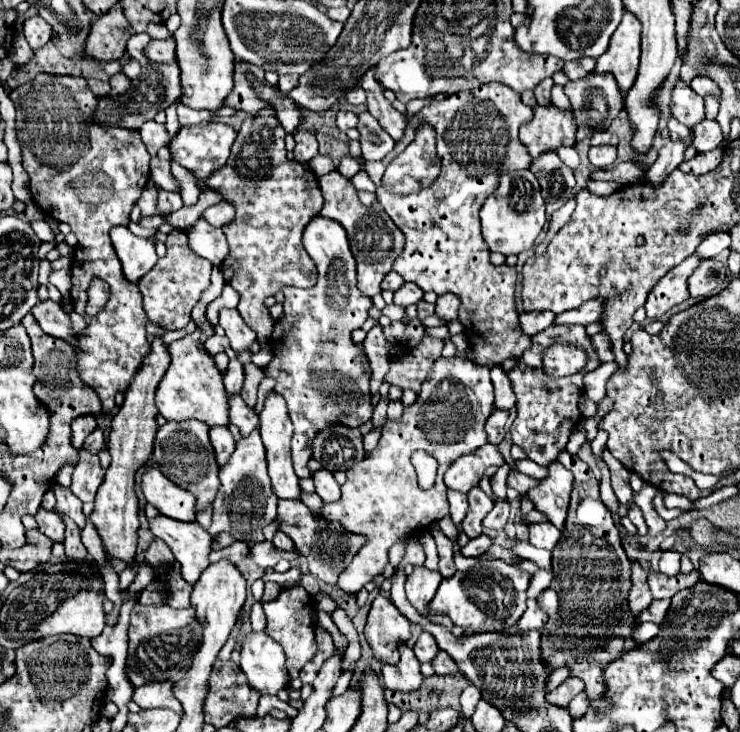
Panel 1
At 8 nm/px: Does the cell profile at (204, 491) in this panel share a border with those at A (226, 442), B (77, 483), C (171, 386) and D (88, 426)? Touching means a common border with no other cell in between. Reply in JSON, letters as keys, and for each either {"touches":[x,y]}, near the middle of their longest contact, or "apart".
{"A":{"touches":[212,448]},"B":"apart","C":{"touches":[190,420]},"D":"apart"}

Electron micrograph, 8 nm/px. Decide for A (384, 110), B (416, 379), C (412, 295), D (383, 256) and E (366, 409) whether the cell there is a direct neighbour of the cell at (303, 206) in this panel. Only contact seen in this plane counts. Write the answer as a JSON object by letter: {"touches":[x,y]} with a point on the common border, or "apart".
{"A":"apart","B":"apart","C":"apart","D":{"touches":[322,195]},"E":{"touches":[310,259]}}

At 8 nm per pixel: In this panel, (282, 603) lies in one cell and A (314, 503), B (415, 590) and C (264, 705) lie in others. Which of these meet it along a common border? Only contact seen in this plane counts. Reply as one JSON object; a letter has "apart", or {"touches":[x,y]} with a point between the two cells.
{"A":"apart","B":"apart","C":"apart"}

